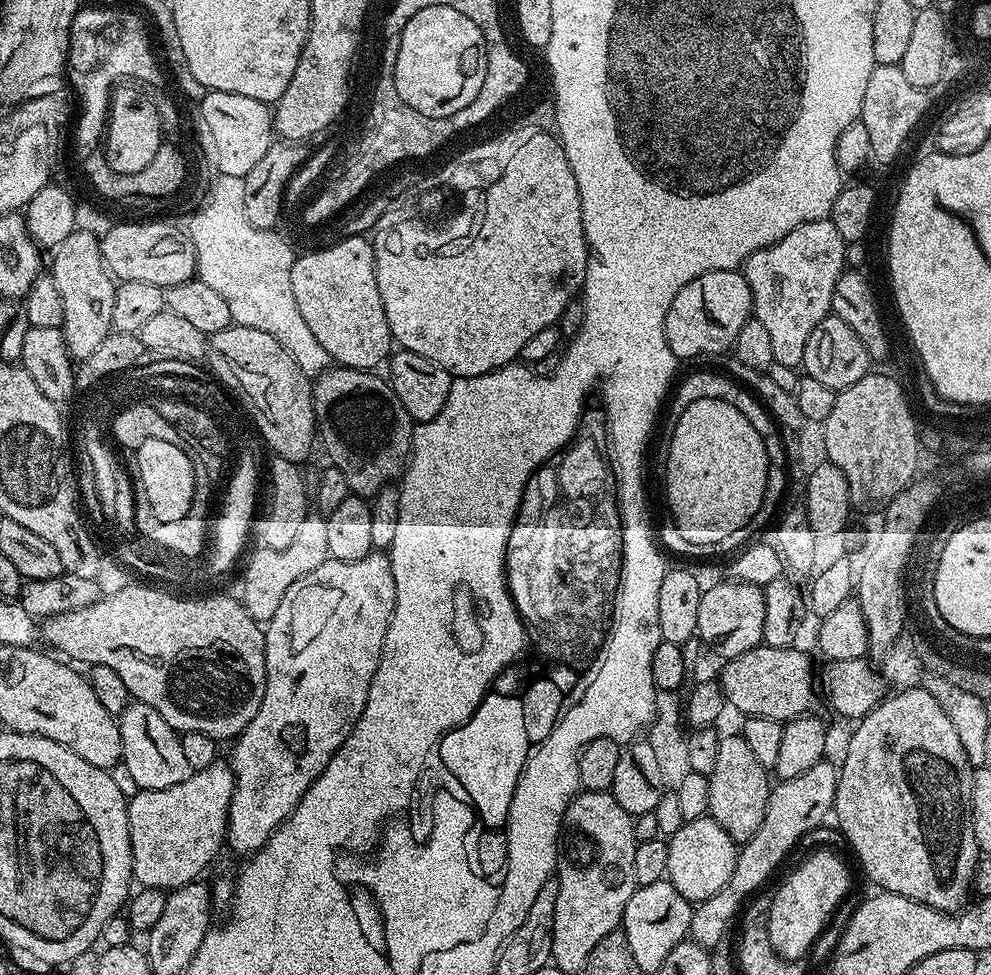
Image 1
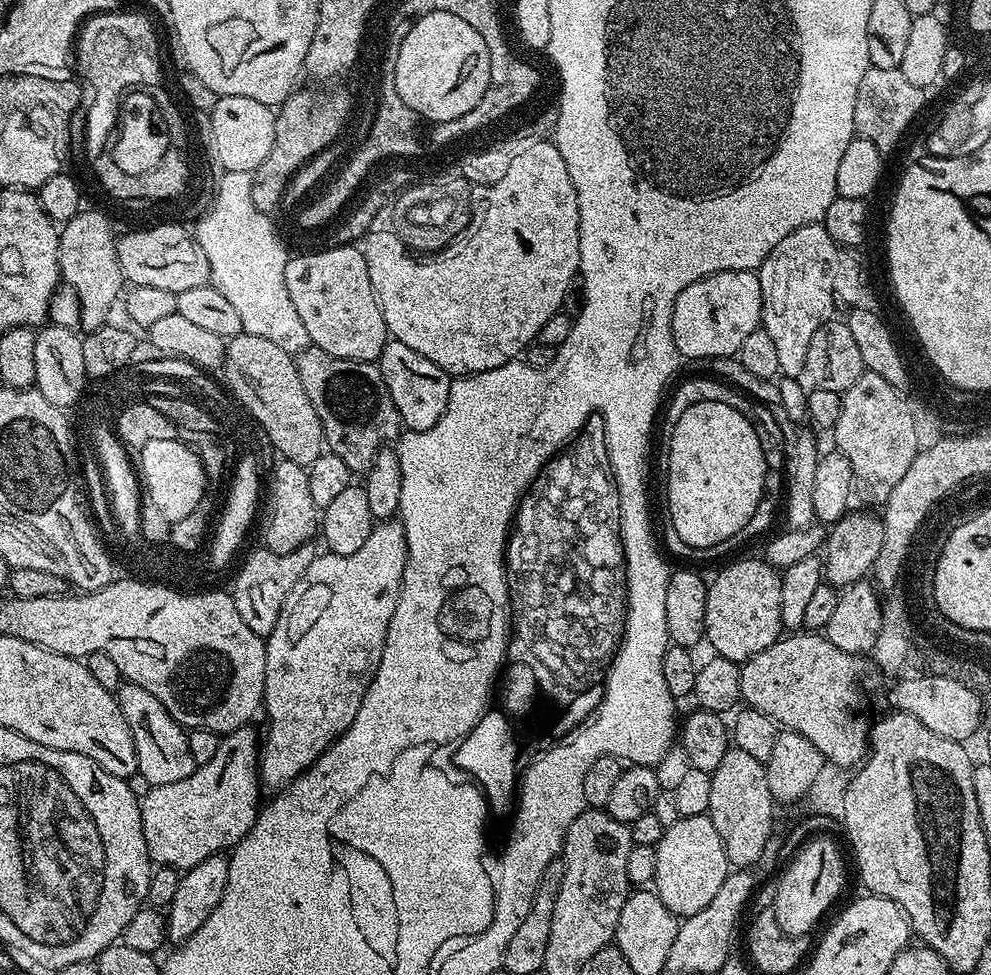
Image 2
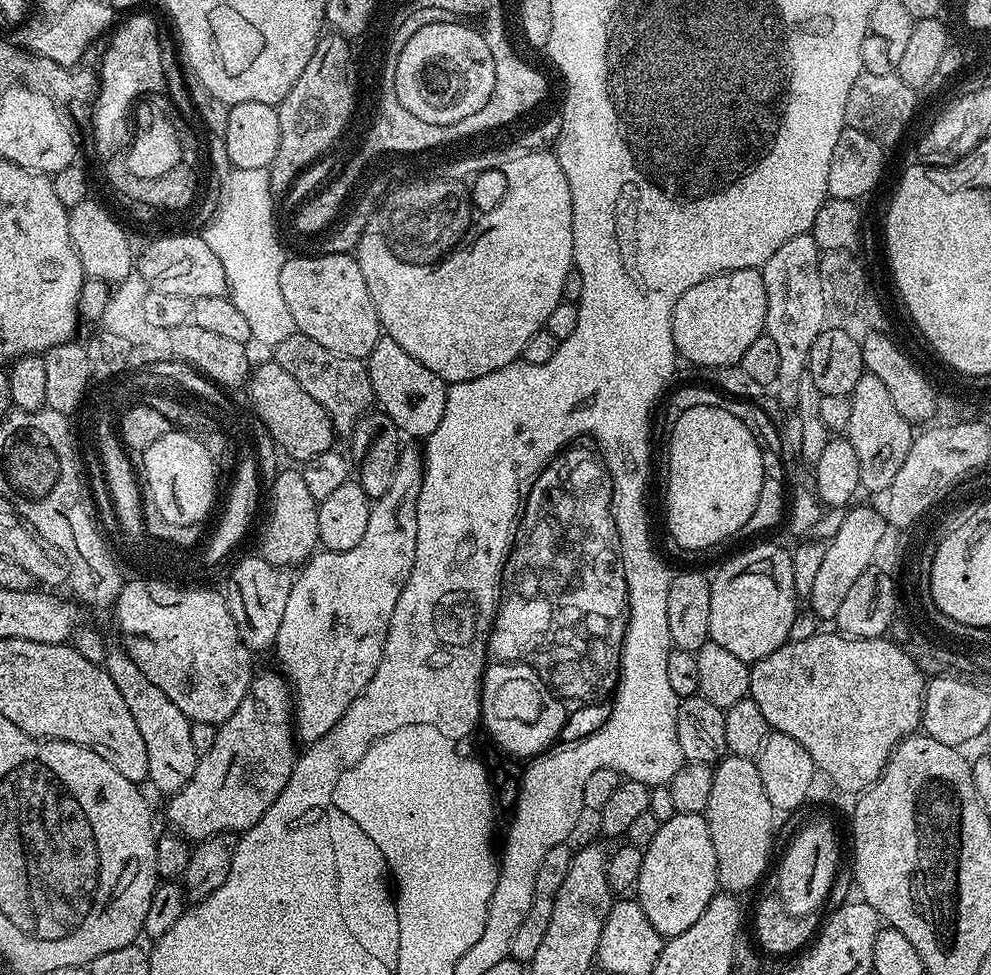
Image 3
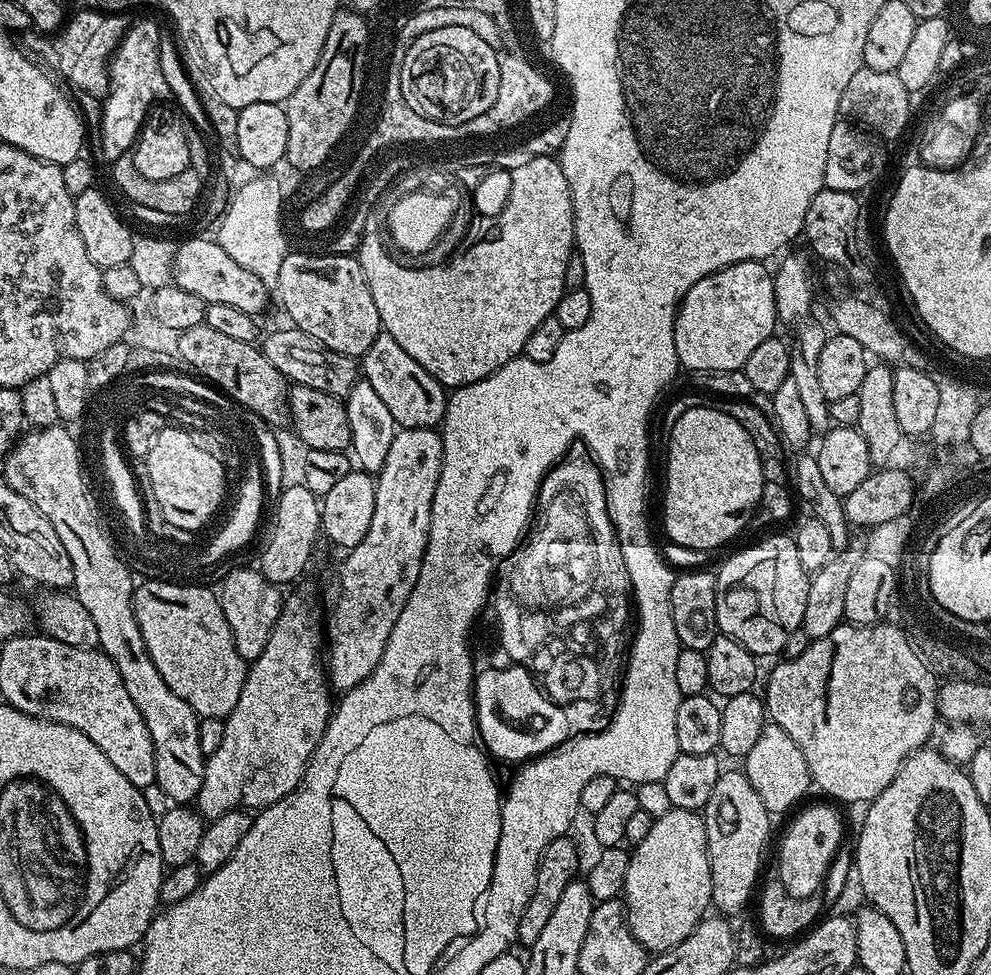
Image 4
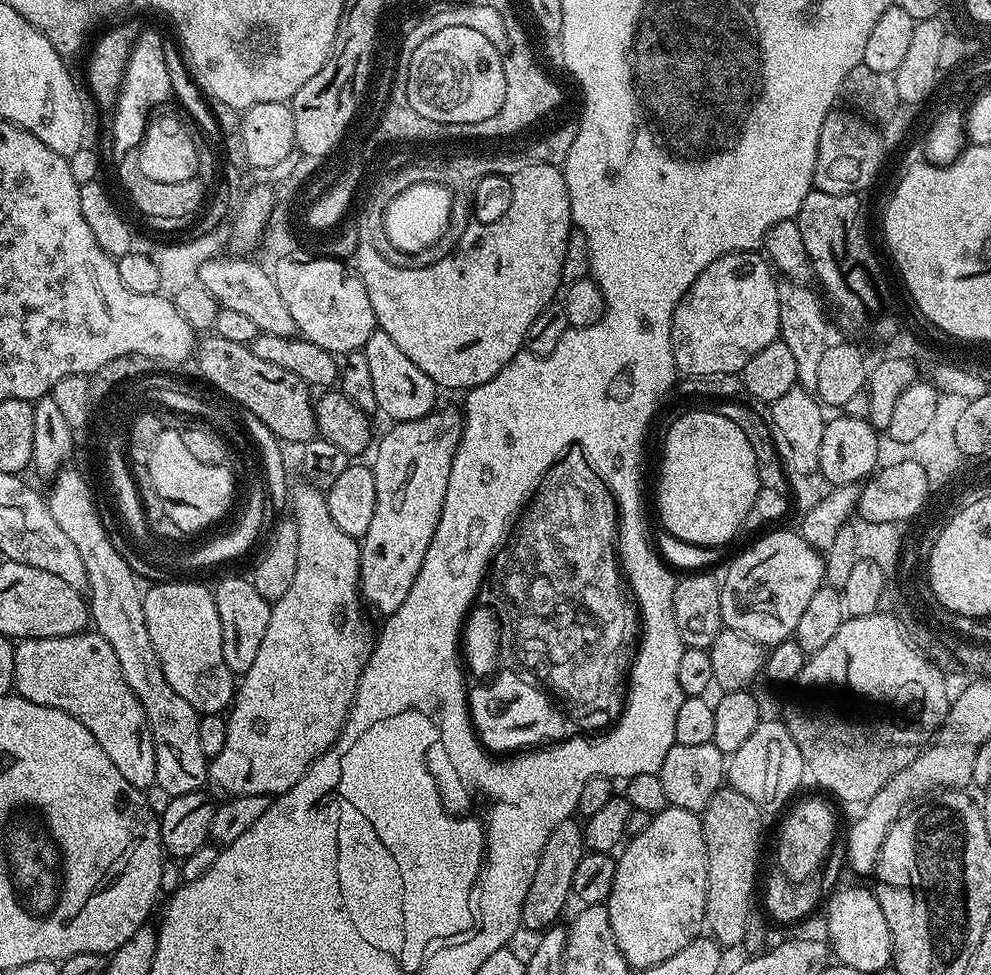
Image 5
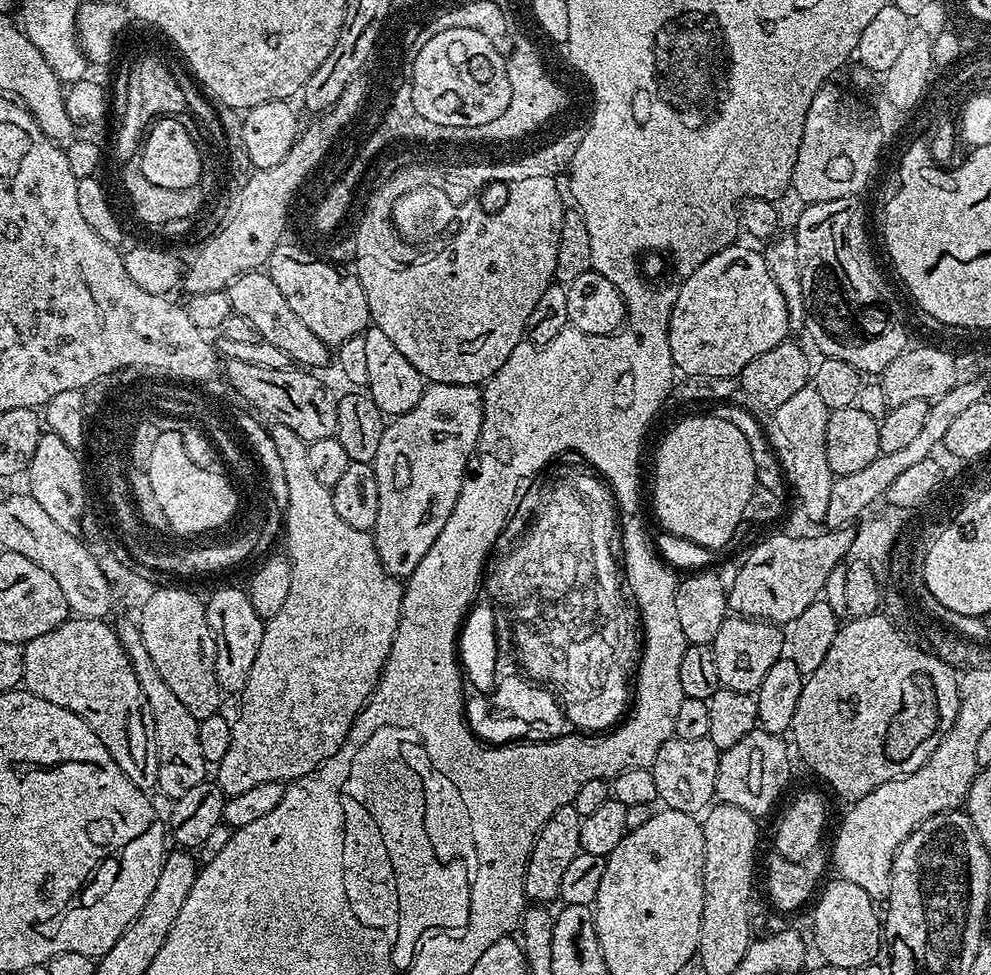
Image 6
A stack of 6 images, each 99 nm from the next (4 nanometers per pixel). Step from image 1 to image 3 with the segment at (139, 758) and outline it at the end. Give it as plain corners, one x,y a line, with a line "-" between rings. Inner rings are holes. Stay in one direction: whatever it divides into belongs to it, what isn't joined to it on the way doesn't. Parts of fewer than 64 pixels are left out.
113,647
108,656
104,659
103,667
108,669
110,678
114,678
114,686
122,693
122,698
126,698
126,706
130,710
130,715
134,718
134,723
138,725
138,730
142,734
142,742
146,742
146,758
148,759
148,779
158,786
161,794
171,794
180,792
186,782
196,769
198,753
194,750
194,742
190,738
192,721
138,670
138,666
128,657
127,651
123,647

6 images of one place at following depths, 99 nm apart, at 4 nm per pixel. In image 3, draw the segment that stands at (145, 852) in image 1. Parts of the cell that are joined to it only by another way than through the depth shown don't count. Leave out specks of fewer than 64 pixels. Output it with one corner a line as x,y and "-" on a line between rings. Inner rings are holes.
279,671
264,672
253,675
252,685
246,694
246,698
242,698
242,706
238,706
238,710
234,710
234,714
230,714
230,718
226,723
219,725
216,729
216,737
214,738
214,746
210,746
210,750
199,753
196,761
196,769
190,778
190,782
186,782
186,786
182,786
180,792
173,792
167,797
166,808
168,804
168,820
173,824
175,831
183,836
189,842
199,842
205,840
207,836
214,834
222,834
223,832
234,832
243,834
248,829
253,828
262,818
262,814
266,814
266,810
270,810
270,806
278,798
278,794
282,794
282,786
286,786
286,782
290,782
290,774
296,765
298,755
297,737
294,735
294,693
287,680

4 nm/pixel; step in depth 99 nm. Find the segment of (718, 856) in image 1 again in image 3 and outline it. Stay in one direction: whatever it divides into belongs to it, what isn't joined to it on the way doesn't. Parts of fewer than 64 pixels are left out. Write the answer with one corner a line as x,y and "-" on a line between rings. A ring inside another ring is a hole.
677,812
661,823
654,842
644,849
642,872
634,889
650,926
658,934
671,938
690,930
708,909
708,903
718,895
716,855
714,842
710,842
710,826
702,814

